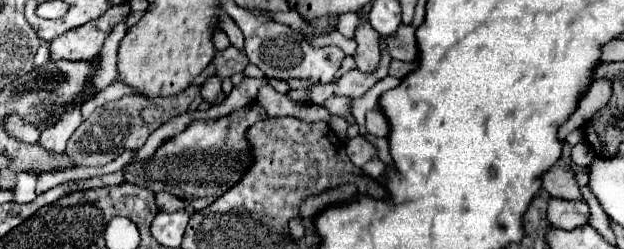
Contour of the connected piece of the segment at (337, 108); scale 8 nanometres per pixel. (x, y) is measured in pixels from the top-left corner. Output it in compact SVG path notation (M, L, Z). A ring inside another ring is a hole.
M333 96L333 98L329 98L329 100L323 102L323 108L325 108L327 112L331 112L331 114L339 114L339 116L343 116L349 124L355 124L353 114L349 112L349 98Z

